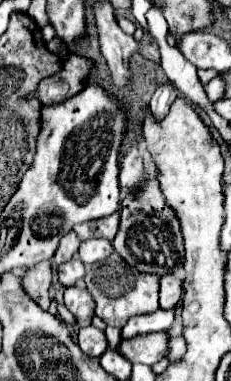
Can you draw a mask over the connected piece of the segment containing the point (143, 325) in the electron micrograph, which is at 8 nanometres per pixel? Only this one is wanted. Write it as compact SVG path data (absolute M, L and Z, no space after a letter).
M173 308L171 310L155 310L151 314L145 314L145 316L135 316L131 318L123 330L121 330L121 336L123 338L133 338L133 336L139 336L139 334L153 334L153 332L165 332L171 328L173 324Z

